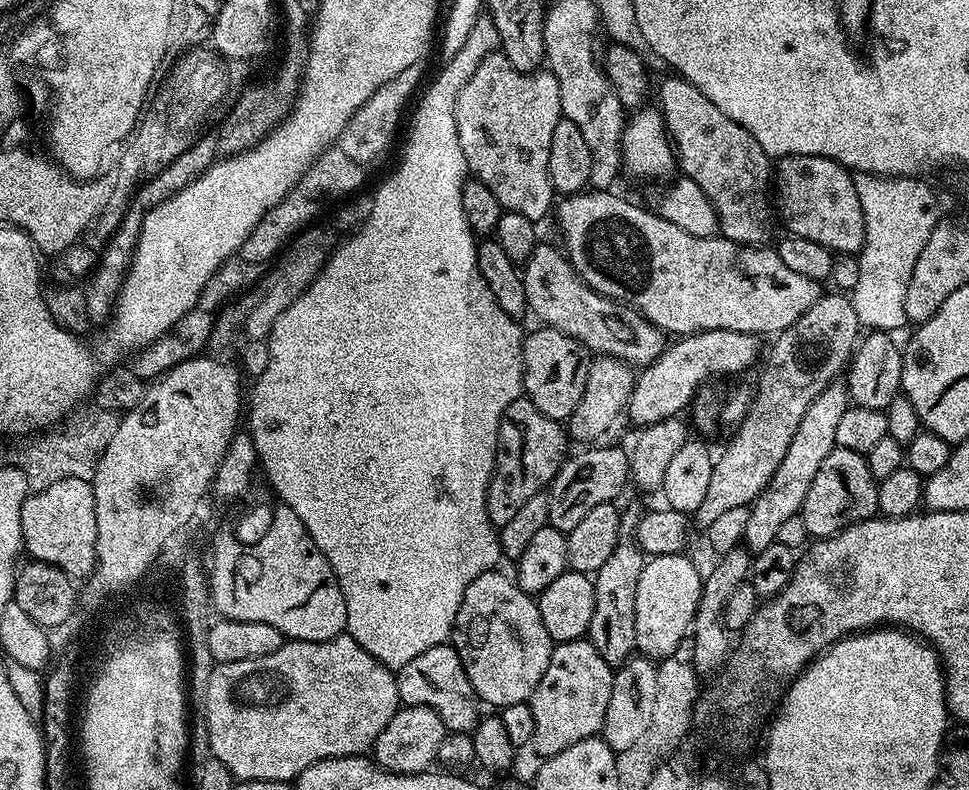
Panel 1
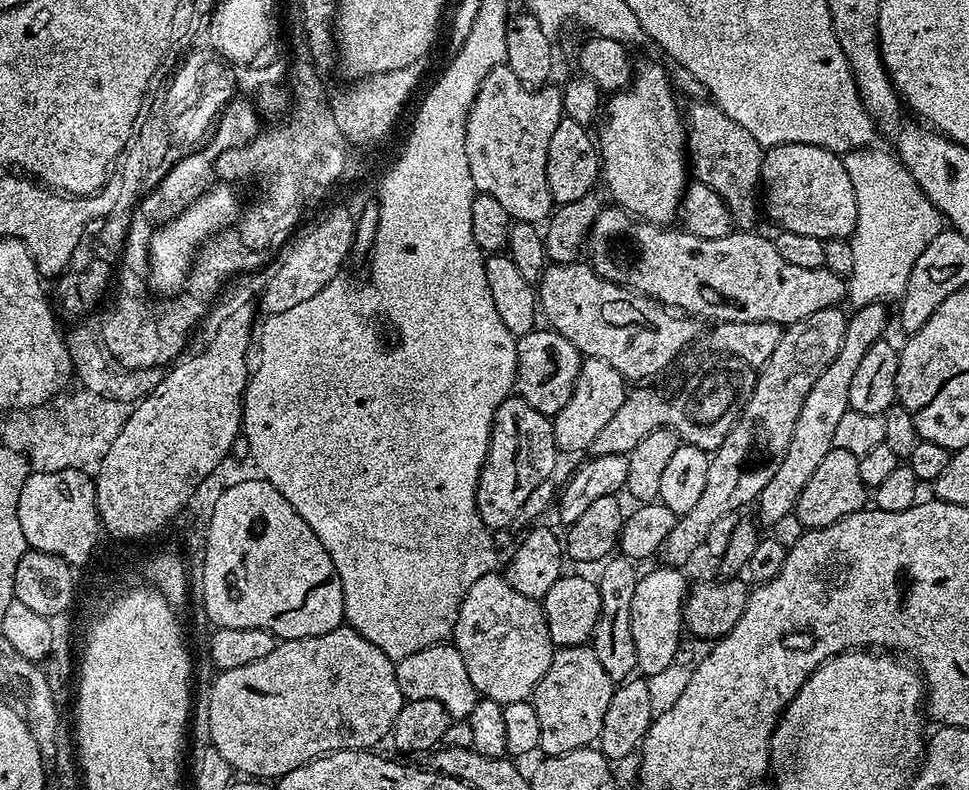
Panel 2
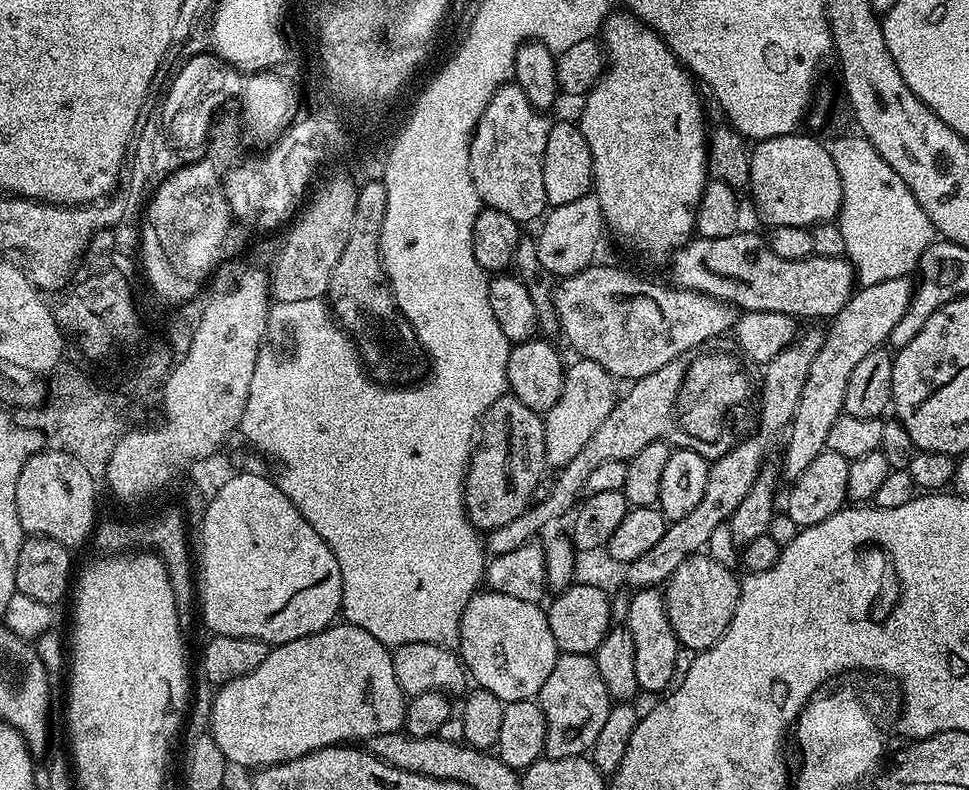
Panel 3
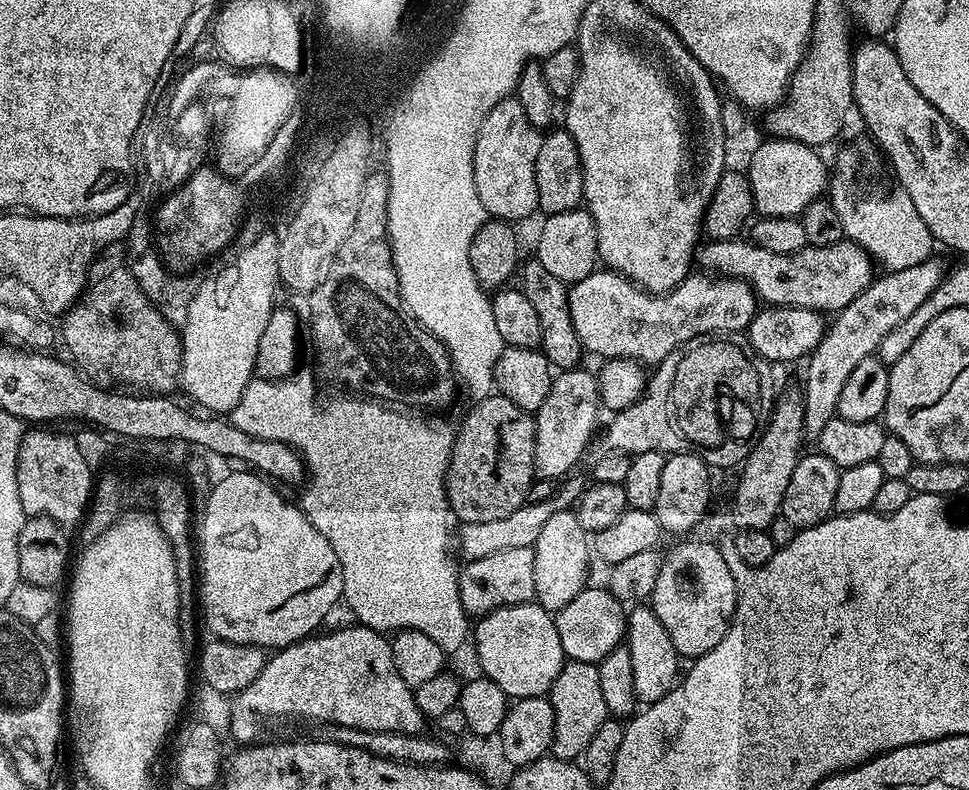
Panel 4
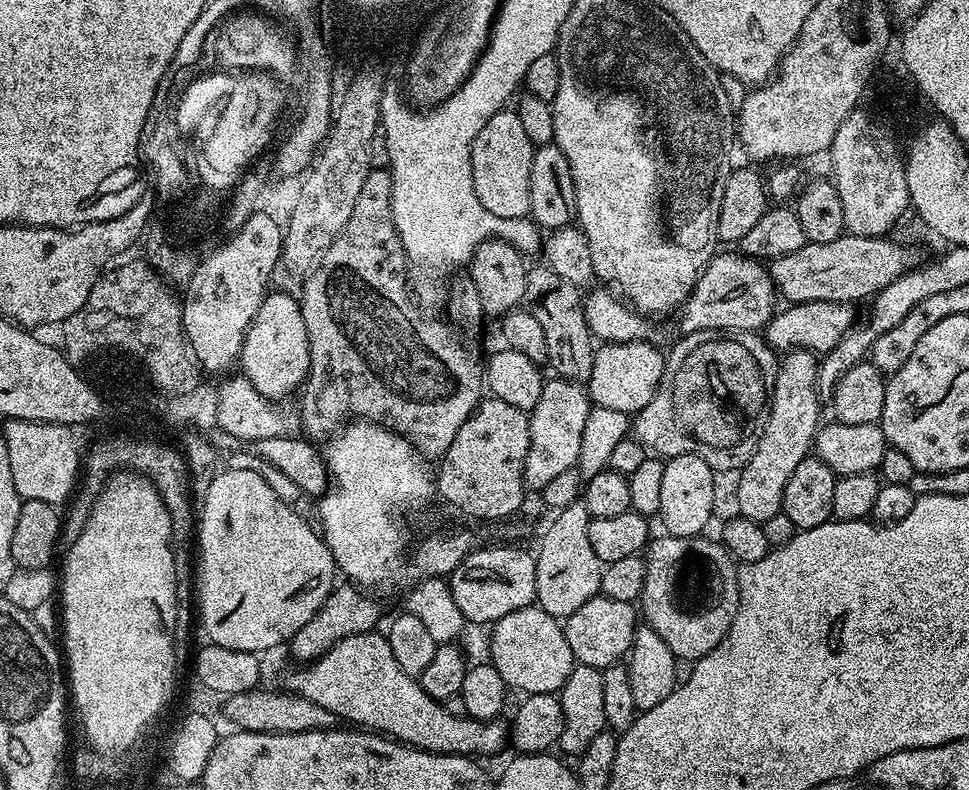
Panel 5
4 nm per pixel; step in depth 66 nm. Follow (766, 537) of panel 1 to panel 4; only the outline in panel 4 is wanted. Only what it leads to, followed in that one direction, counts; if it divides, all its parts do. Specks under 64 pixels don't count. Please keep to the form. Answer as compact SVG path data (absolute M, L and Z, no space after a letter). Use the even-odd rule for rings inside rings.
M936 258L926 259L917 265L908 266L896 271L885 271L877 275L850 306L835 313L836 320L827 325L822 342L807 357L808 369L804 372L804 388L802 399L804 402L804 435L808 438L819 437L822 426L836 416L838 397L842 394L842 386L846 386L846 378L850 378L850 370L858 366L858 362L865 360L879 349L882 338L898 326L898 322L906 322L926 298L934 292L944 281L946 267Z

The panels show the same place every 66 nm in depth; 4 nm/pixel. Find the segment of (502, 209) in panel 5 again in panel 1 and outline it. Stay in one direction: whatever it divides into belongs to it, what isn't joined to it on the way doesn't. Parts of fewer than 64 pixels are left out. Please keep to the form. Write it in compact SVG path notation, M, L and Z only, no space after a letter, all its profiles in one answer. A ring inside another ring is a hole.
M499 50L489 52L466 86L462 86L456 99L456 125L464 161L468 163L468 172L498 198L503 211L526 214L526 218L537 222L553 211L554 193L548 173L550 138L554 138L554 126L558 126L561 119L559 84L555 74L549 70L519 72Z

